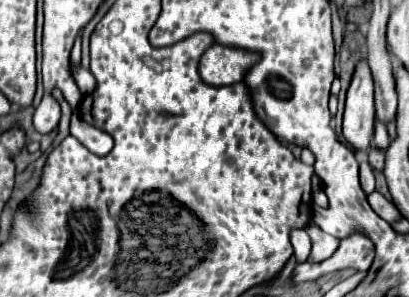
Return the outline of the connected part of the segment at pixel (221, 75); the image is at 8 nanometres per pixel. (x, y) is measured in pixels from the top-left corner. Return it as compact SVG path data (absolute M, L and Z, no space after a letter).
M209 46L199 60L199 76L209 86L231 86L241 82L245 72L259 60L247 50L231 50L227 46Z

